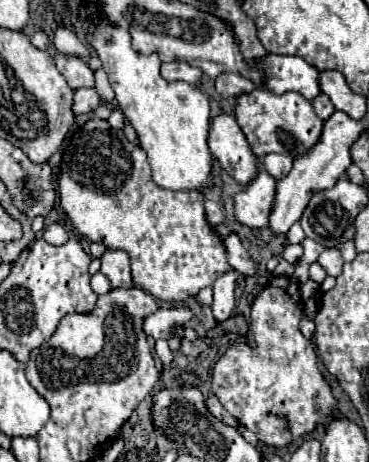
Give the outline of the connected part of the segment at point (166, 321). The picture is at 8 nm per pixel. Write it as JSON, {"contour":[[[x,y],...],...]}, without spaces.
{"contour":[[[183,306],[161,308],[157,314],[151,314],[151,316],[147,316],[143,320],[143,328],[145,328],[147,336],[153,336],[155,340],[157,338],[167,340],[169,332],[171,332],[171,326],[185,324],[189,318],[191,318],[191,310],[189,308],[183,308]]]}

